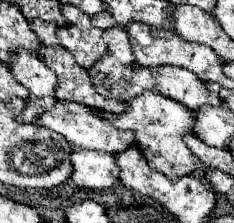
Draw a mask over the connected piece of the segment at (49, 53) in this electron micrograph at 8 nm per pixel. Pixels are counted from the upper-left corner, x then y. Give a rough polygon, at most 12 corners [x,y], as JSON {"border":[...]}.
{"border":[[32,20],[40,56],[58,78],[56,98],[124,112],[94,90],[86,68],[68,50],[52,48],[56,24]]}

